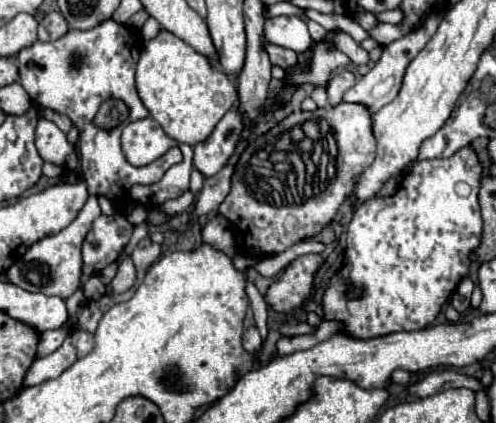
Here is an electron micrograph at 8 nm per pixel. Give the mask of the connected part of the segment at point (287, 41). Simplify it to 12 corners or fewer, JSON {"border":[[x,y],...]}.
{"border":[[298,16],[268,18],[270,44],[304,52],[312,46]]}

